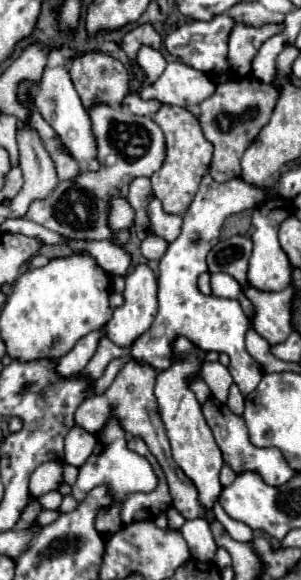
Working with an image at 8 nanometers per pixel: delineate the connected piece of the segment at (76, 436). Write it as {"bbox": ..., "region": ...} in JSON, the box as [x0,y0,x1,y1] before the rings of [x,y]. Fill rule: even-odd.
{"bbox":[64,426,96,467],"region":[[[74,426],[64,442],[64,463],[76,467],[82,466],[96,446],[96,436],[88,434],[84,428]]]}

